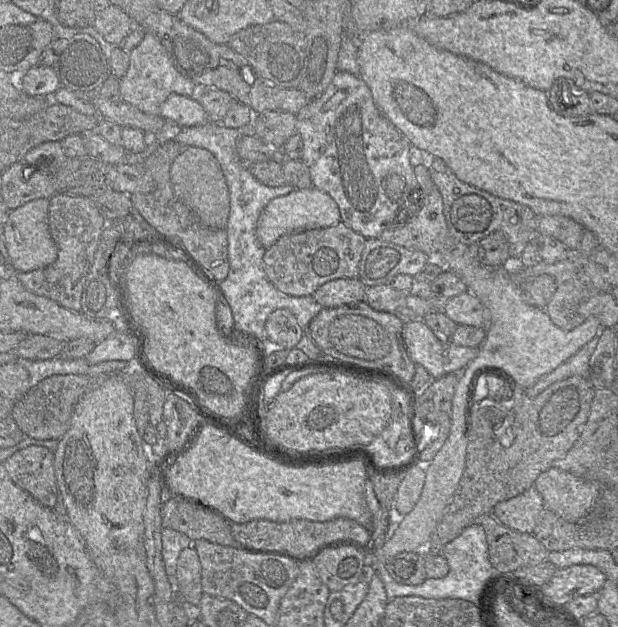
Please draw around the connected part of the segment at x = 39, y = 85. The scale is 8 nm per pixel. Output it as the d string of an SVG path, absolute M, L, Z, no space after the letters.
M40 63L27 70L22 79L22 93L29 97L51 98L60 87L55 71Z

